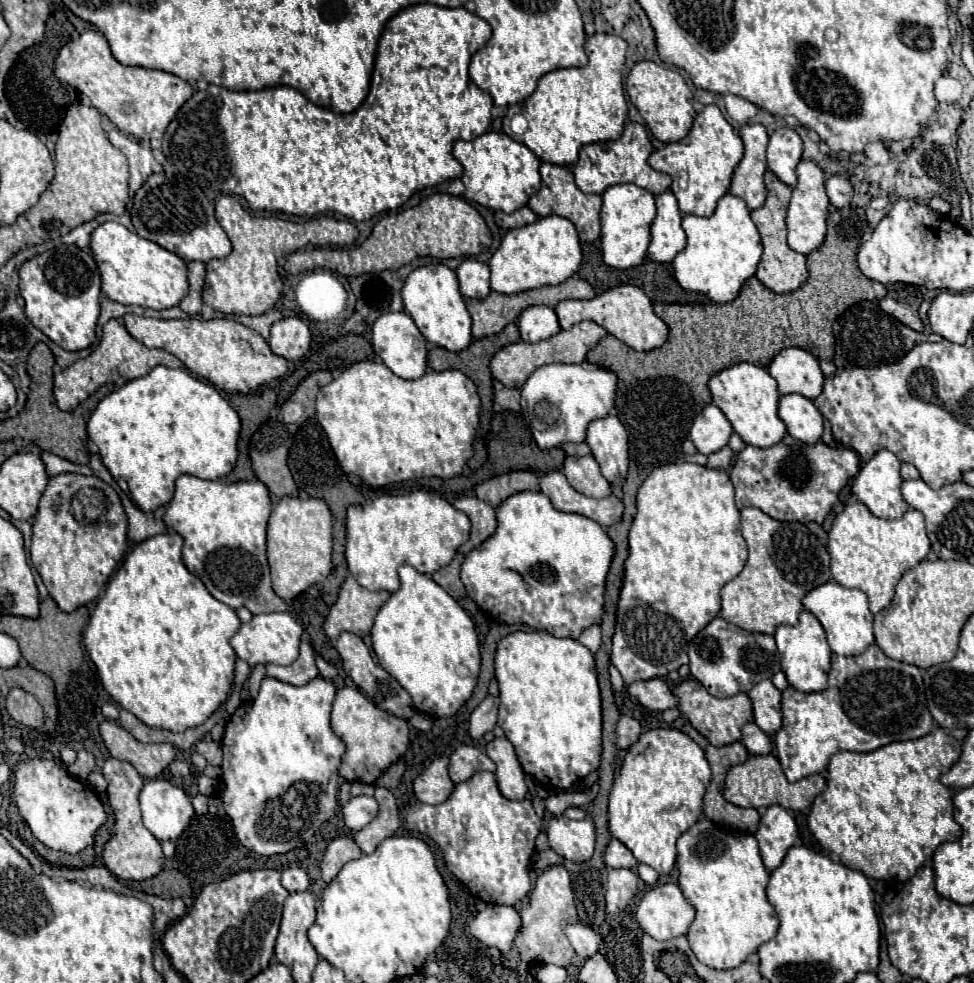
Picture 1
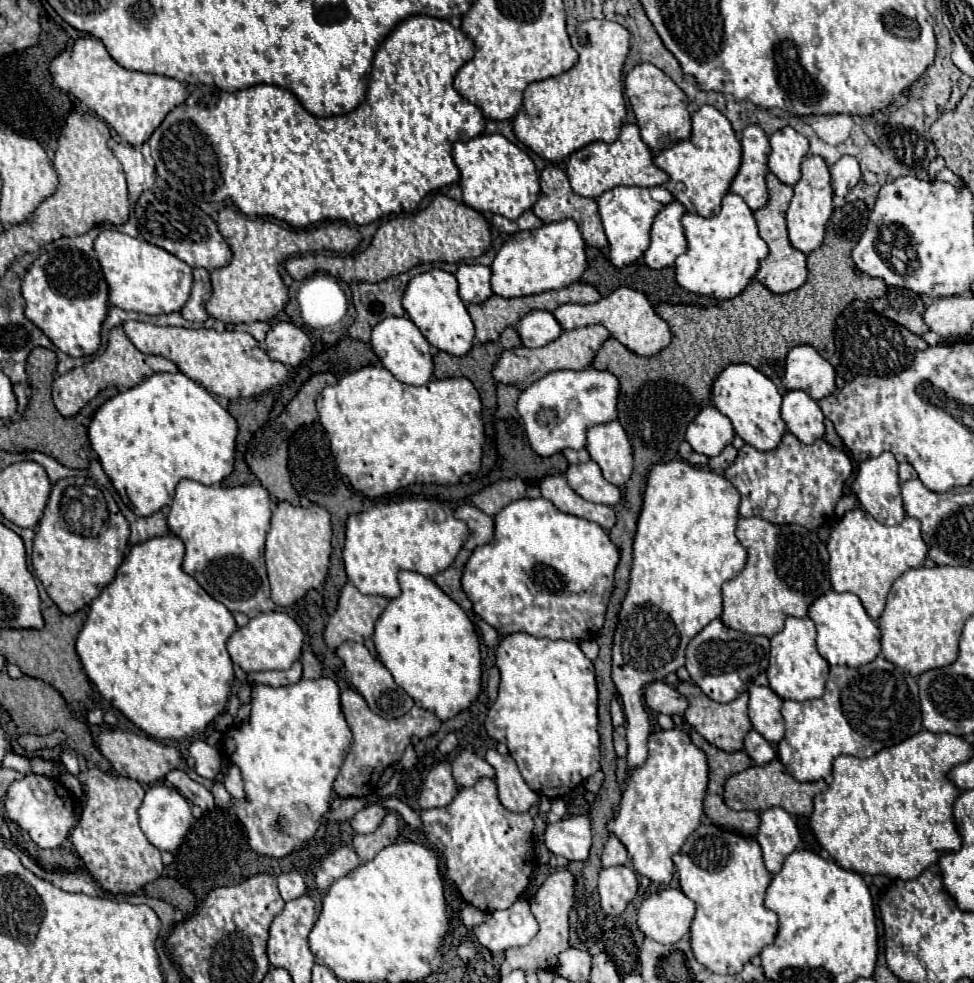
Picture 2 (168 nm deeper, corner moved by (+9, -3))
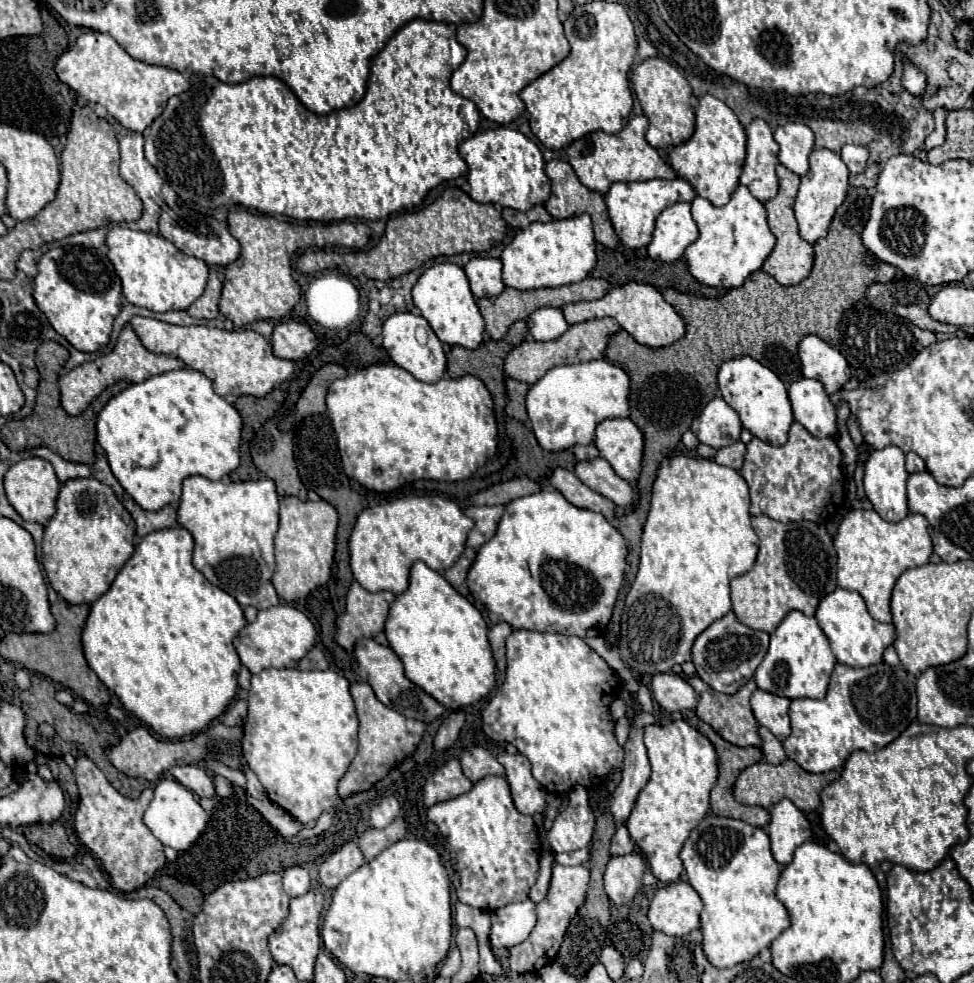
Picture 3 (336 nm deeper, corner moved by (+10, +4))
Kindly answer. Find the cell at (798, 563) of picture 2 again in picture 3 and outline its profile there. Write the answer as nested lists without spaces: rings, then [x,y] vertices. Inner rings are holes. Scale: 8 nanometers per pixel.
[[[765,514],[753,516],[751,524],[761,540],[761,546],[753,570],[731,582],[731,600],[737,620],[749,628],[771,634],[791,610],[815,616],[819,602],[837,588],[837,556],[833,538],[829,536],[825,524],[783,524]]]

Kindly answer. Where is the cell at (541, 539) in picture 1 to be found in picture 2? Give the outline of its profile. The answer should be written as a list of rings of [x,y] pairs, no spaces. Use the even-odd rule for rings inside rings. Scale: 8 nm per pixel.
[[[542,497],[508,503],[494,517],[494,523],[494,539],[472,551],[462,573],[462,589],[472,601],[474,611],[500,635],[528,633],[534,637],[566,639],[574,643],[594,639],[604,625],[618,563],[618,549],[608,539],[608,533],[598,523],[558,511]]]

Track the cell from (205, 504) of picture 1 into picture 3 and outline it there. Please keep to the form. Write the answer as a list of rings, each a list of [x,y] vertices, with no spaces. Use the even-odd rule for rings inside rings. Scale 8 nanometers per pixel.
[[[189,476],[183,482],[177,520],[193,534],[193,566],[209,582],[223,588],[241,606],[263,610],[279,604],[271,584],[275,571],[274,538],[279,526],[279,498],[271,478],[213,482],[203,476]]]

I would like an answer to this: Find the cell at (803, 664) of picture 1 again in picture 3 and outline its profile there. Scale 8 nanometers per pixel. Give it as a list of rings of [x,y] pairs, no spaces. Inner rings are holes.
[[[789,612],[777,630],[771,634],[771,646],[755,672],[755,682],[761,690],[785,698],[817,698],[823,700],[827,694],[829,678],[837,660],[831,652],[829,640],[819,628],[815,618],[803,612]]]

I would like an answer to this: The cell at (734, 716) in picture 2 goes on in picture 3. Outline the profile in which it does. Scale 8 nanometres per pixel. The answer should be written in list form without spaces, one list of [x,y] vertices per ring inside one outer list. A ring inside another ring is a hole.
[[[691,676],[689,684],[695,688],[695,692],[701,696],[699,704],[697,704],[697,716],[707,722],[709,726],[715,728],[715,732],[719,732],[721,738],[725,738],[727,742],[735,744],[735,746],[761,746],[761,738],[759,738],[759,724],[751,712],[749,706],[749,696],[751,696],[751,686],[743,686],[739,692],[735,692],[733,696],[725,696],[721,692],[715,692],[711,686],[707,686],[699,676]]]

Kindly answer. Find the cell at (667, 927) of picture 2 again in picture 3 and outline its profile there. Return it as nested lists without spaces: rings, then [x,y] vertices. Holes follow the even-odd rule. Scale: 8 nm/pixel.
[[[673,882],[657,890],[649,904],[649,922],[669,936],[685,936],[699,928],[703,900],[689,882]]]

